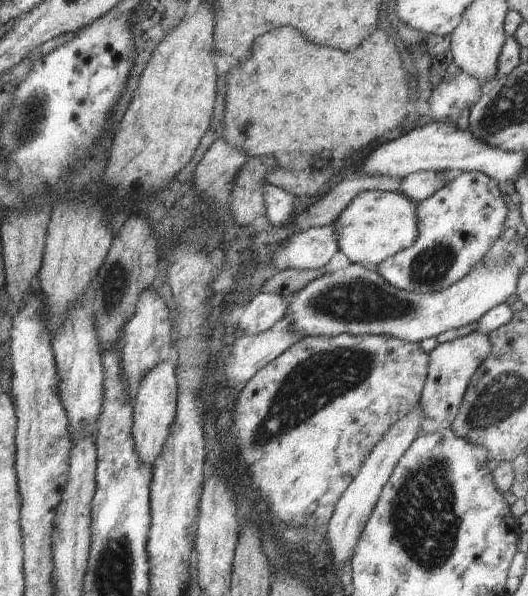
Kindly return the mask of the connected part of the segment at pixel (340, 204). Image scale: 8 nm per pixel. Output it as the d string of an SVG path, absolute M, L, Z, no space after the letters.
M355 174L353 178L345 178L334 184L332 189L318 201L301 211L295 219L295 232L303 232L311 227L328 227L334 224L348 204L360 193L365 191L400 190L403 179L393 177L372 177Z

